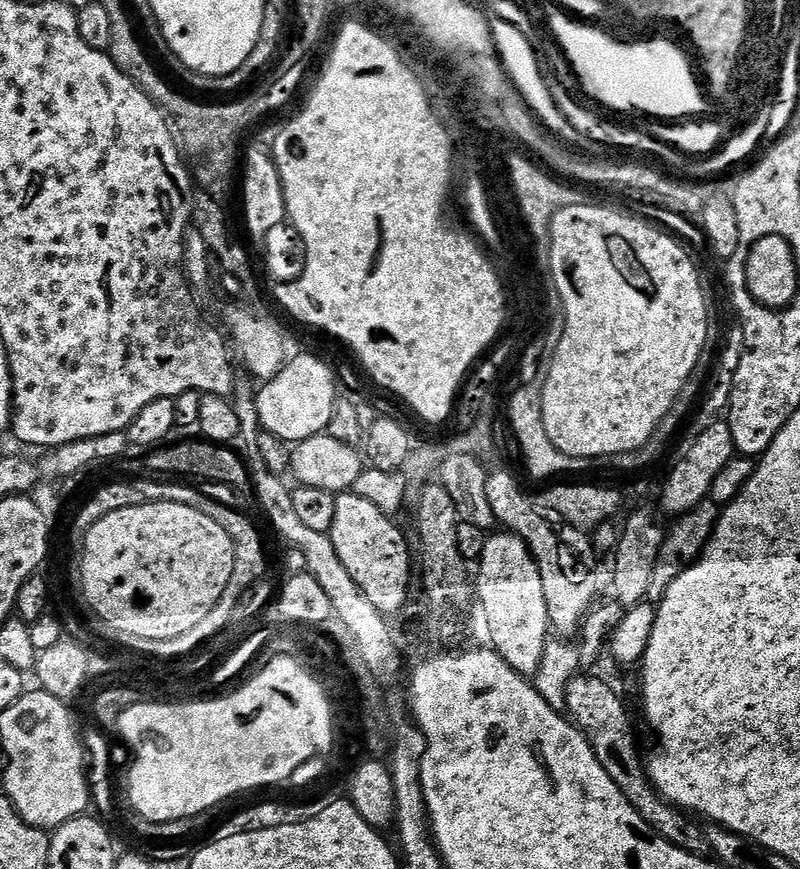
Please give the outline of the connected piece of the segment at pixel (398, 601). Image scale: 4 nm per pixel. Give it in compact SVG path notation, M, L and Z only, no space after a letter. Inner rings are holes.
M354 491L339 493L336 496L334 506L334 520L330 531L334 549L337 551L338 559L346 568L347 574L357 584L358 590L369 599L385 617L394 615L400 611L403 604L407 602L407 582L414 575L412 560L408 557L408 544L400 533L400 528L391 515L383 513L378 506L368 502L366 498L359 497Z

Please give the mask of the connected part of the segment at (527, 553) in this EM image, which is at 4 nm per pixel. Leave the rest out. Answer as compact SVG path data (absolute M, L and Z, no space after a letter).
M500 530L497 536L489 535L478 559L480 573L476 576L476 596L480 599L480 612L484 615L484 628L488 631L491 647L521 676L531 677L540 668L543 648L550 639L550 625L546 610L546 594L542 591L542 578L532 551L519 536Z

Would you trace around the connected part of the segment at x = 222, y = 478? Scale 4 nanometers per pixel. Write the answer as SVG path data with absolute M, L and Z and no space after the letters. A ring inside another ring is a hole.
M205 438L197 439L184 440L181 444L168 442L149 451L144 460L145 466L152 471L149 473L165 472L168 475L165 477L179 478L189 488L196 488L206 494L206 498L233 508L236 512L247 513L248 507L254 504L254 491L248 467L239 453L221 443L213 443Z

